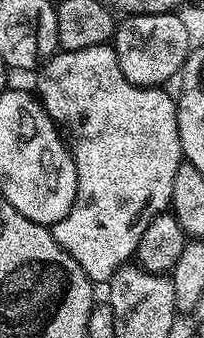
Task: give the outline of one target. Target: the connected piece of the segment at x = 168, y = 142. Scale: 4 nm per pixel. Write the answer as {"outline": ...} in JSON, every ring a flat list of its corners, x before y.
{"outline":[[110,43,101,46,89,46,85,50,69,50,68,52,60,50,46,64,42,65,39,74,37,99,59,129,67,147,70,149,77,172,76,198,73,200,72,208,60,221,52,225,50,230,53,238,65,250,65,254,69,254,69,258,73,258,73,262,77,262,77,266,81,266,81,270,85,270,85,274,92,282,103,286,106,285,118,268,123,267,134,257,137,246,141,242,141,234,145,234,145,226,149,226,149,222,155,216,164,215,168,211,173,194,173,177,176,176,179,165,184,163,185,160,181,146,181,134,177,130,177,110,175,109,177,100,172,93,170,96,169,93,163,92,167,90,162,87,142,88,133,82,129,82,129,78,125,78,125,74,121,74,121,66,117,66,117,54]]}

